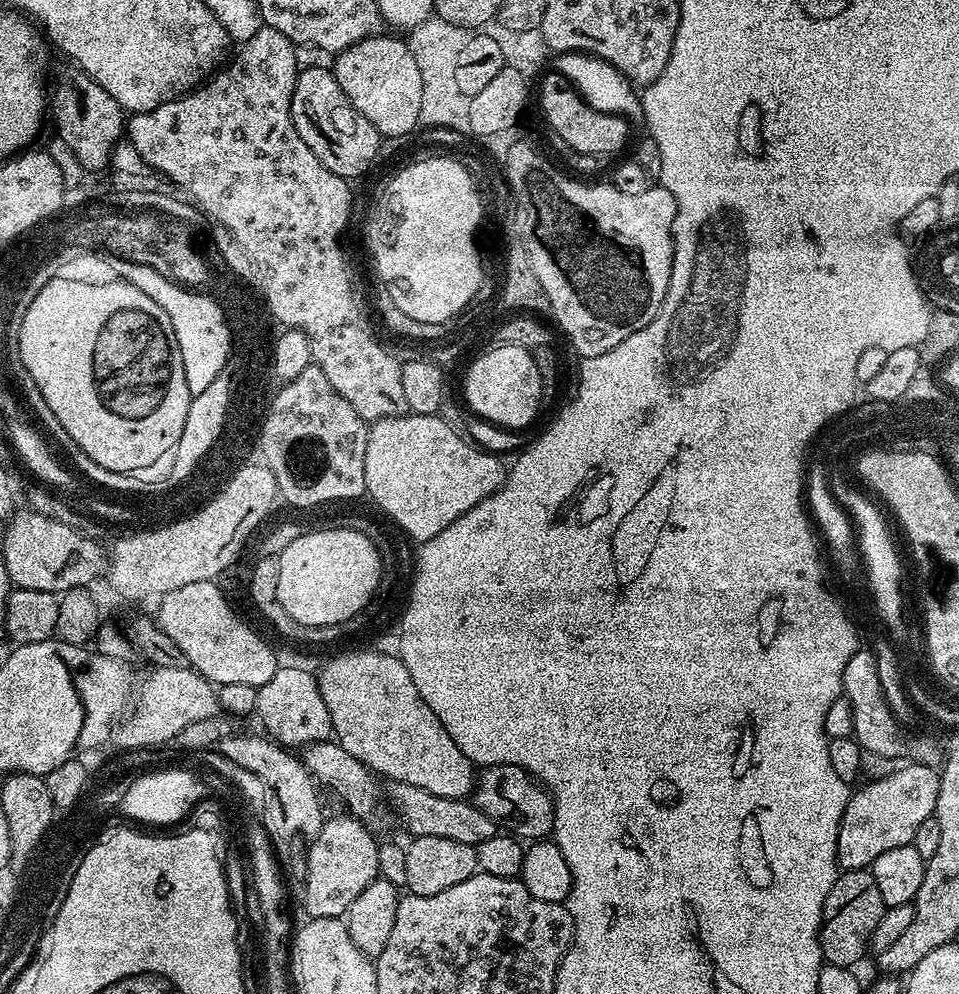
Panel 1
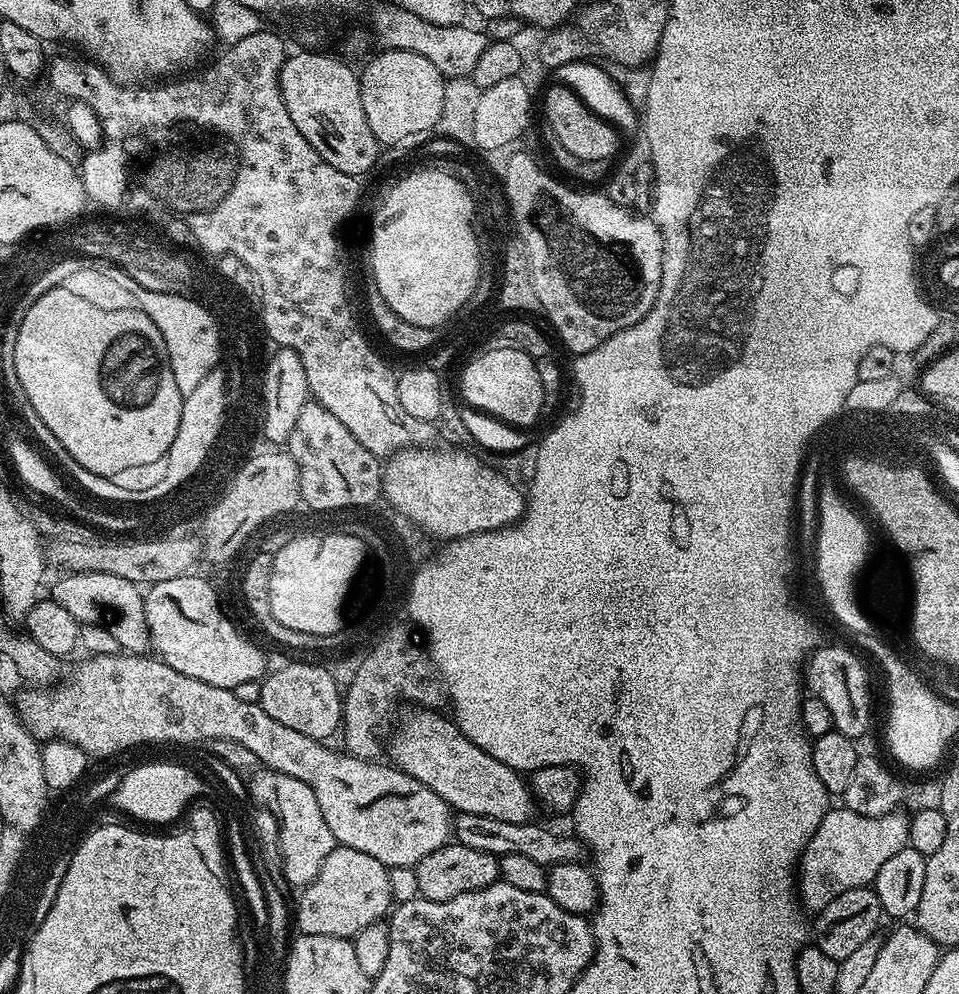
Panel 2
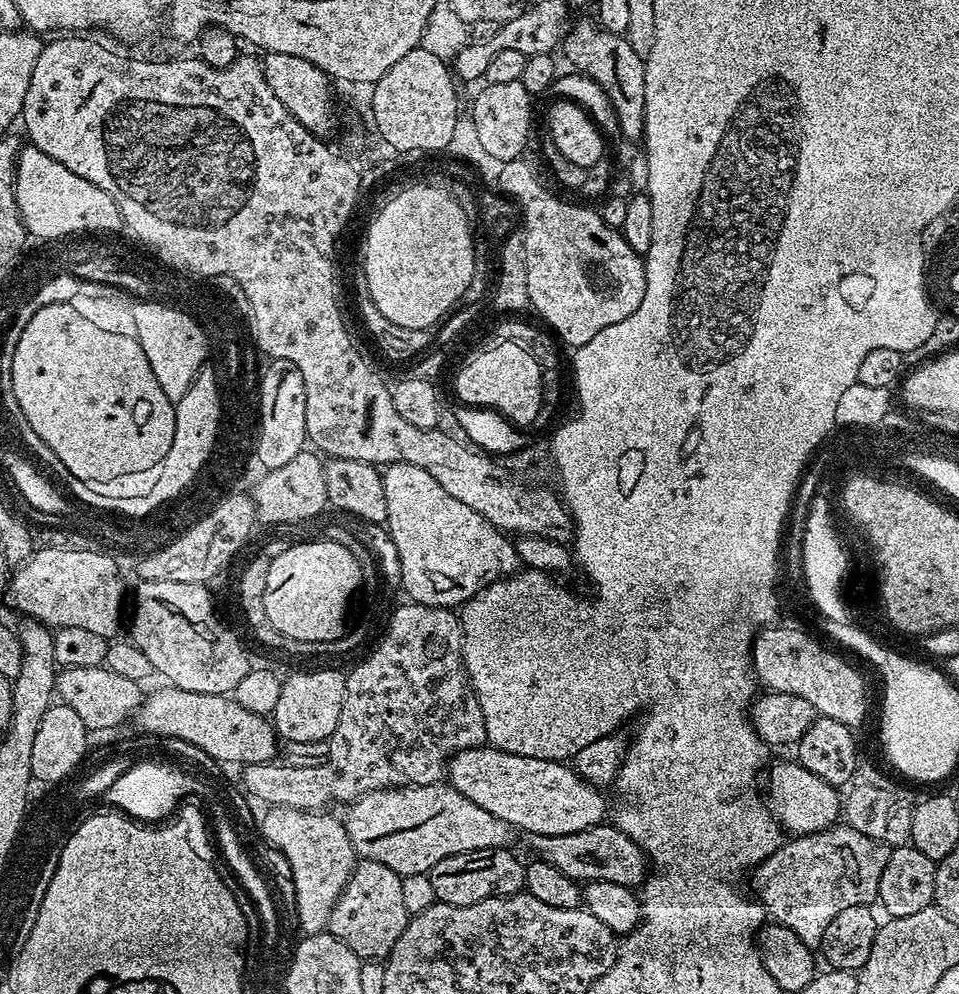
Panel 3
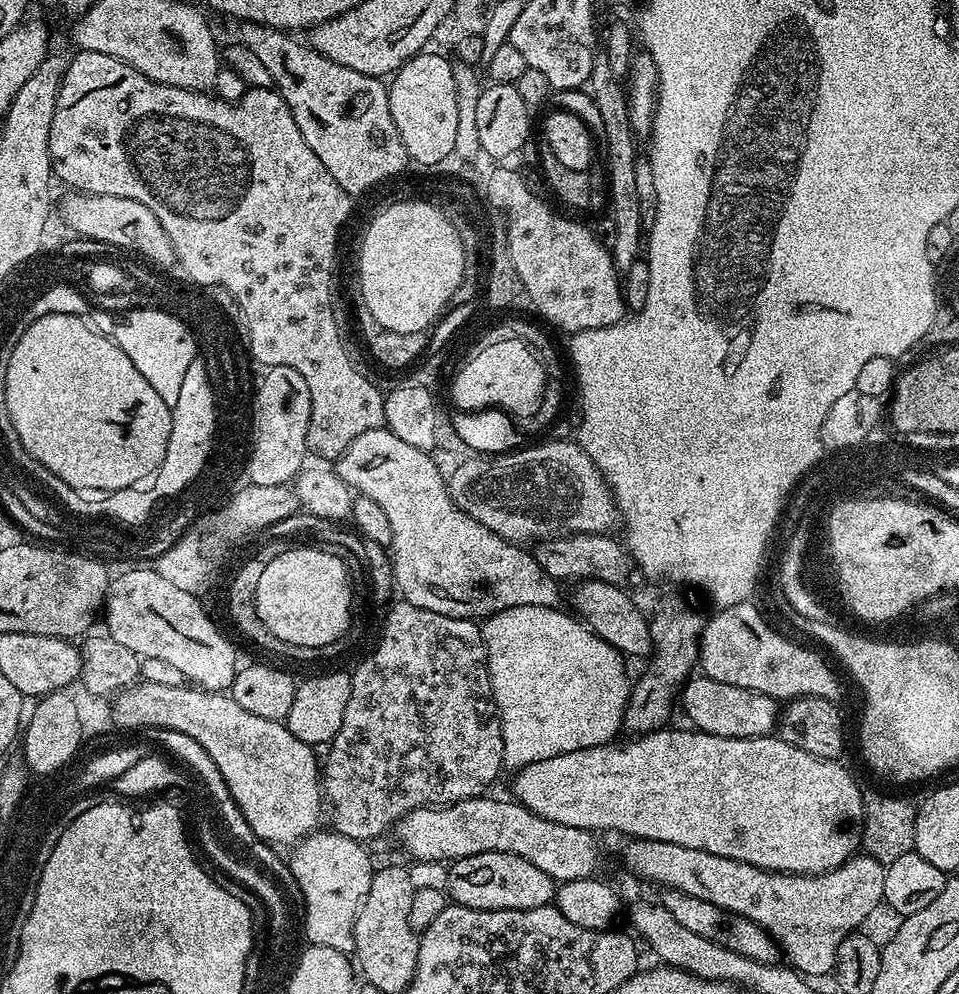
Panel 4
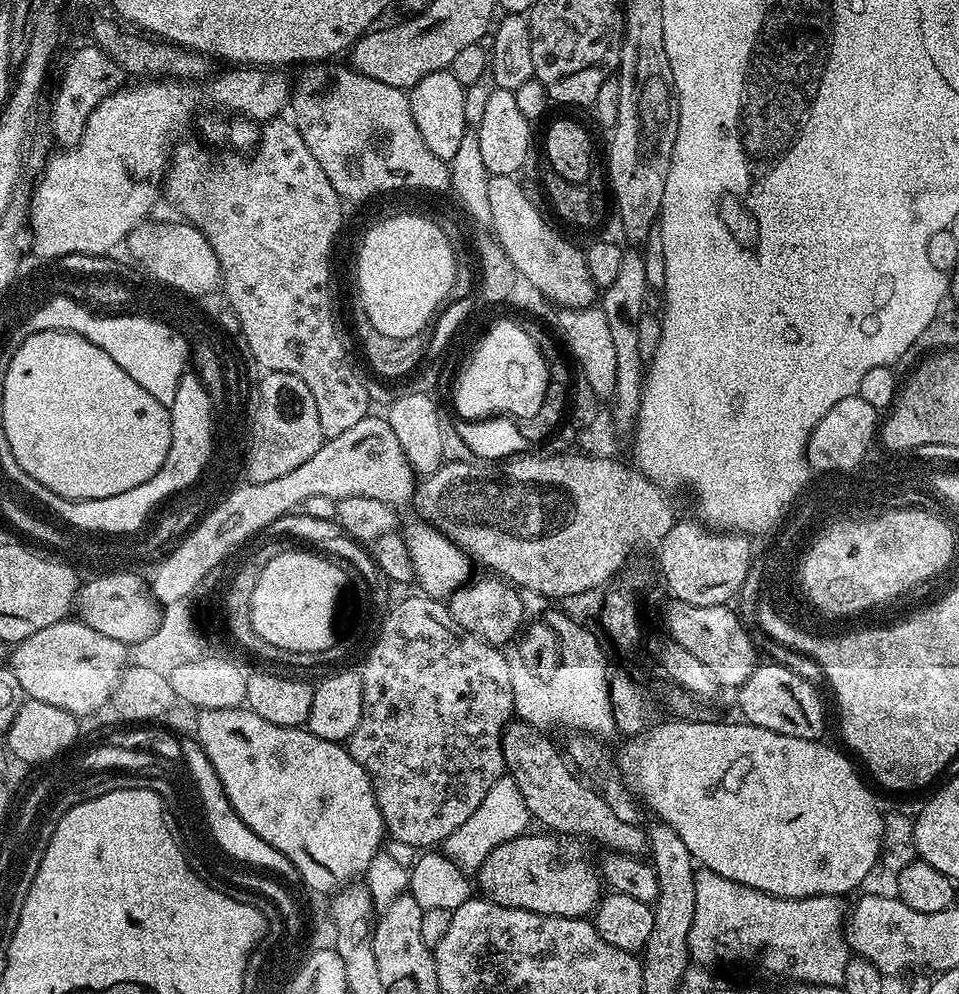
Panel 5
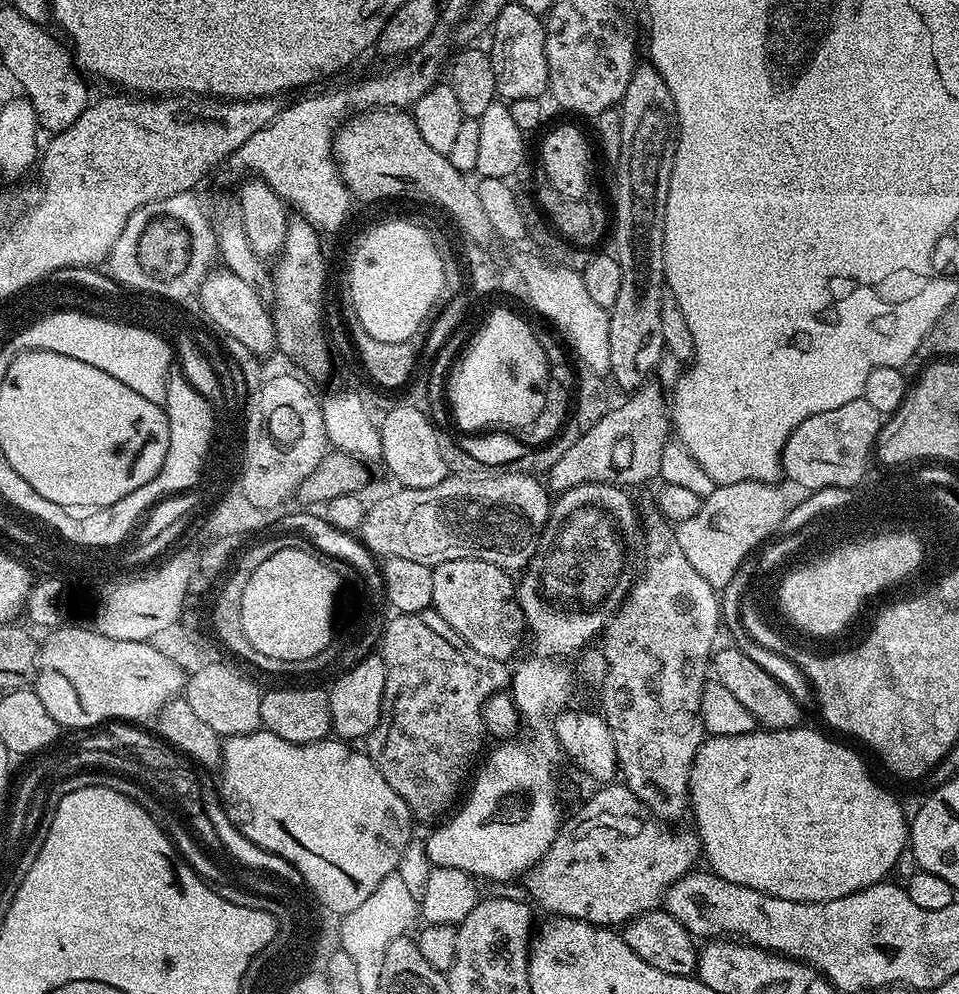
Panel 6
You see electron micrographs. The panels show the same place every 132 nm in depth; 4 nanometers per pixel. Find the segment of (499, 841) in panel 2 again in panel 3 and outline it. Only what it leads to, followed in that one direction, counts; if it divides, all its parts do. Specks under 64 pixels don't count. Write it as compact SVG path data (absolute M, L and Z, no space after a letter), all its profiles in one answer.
M612 822L595 824L593 828L578 830L574 834L532 836L530 842L539 859L550 862L550 866L562 870L562 874L577 882L618 882L618 886L635 889L643 885L650 868L646 853Z

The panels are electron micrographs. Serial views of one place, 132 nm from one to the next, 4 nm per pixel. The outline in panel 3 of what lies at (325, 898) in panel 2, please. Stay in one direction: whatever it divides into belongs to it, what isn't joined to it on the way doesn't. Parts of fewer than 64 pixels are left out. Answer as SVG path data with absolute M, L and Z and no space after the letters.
M361 859L352 869L338 902L332 907L327 931L342 942L346 942L346 946L350 946L350 950L354 950L354 954L359 956L361 961L380 962L394 950L394 942L398 942L398 938L402 936L402 930L406 930L409 919L406 901L402 898L402 882L398 873L390 870L390 866L382 866L382 862Z

